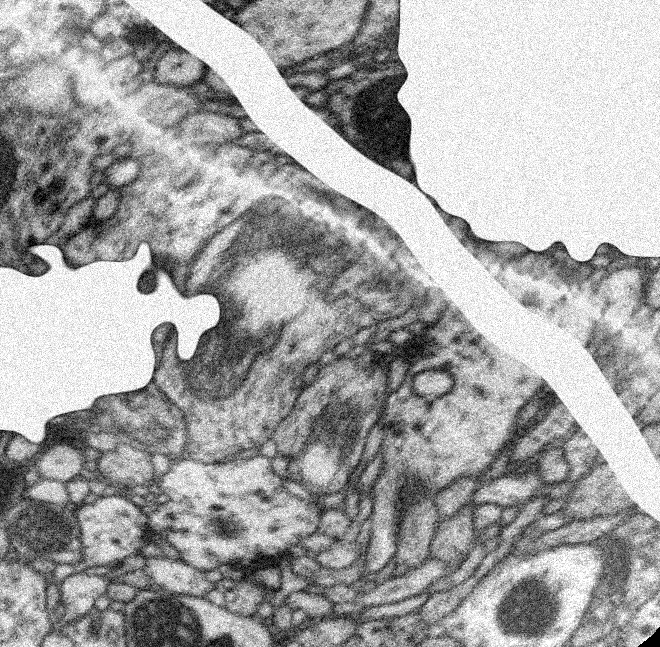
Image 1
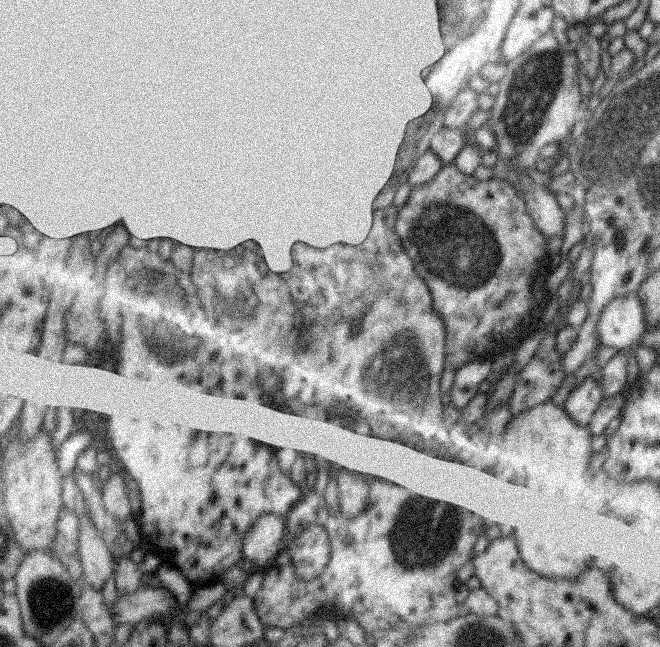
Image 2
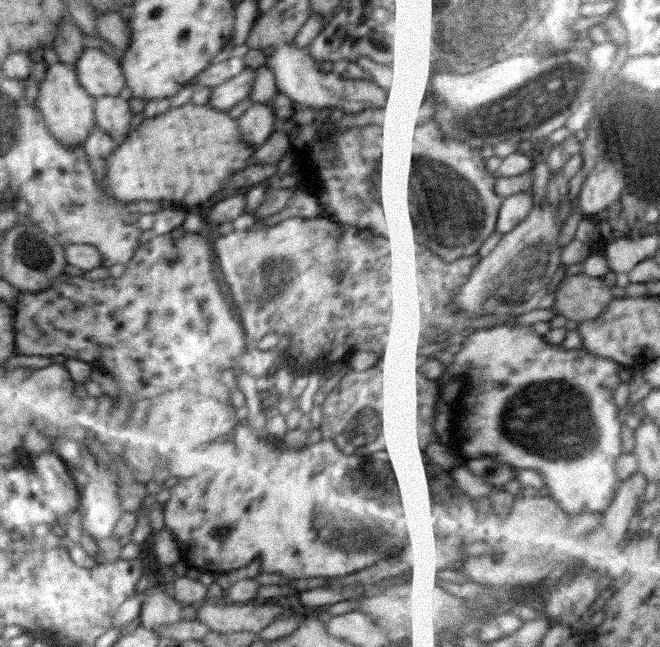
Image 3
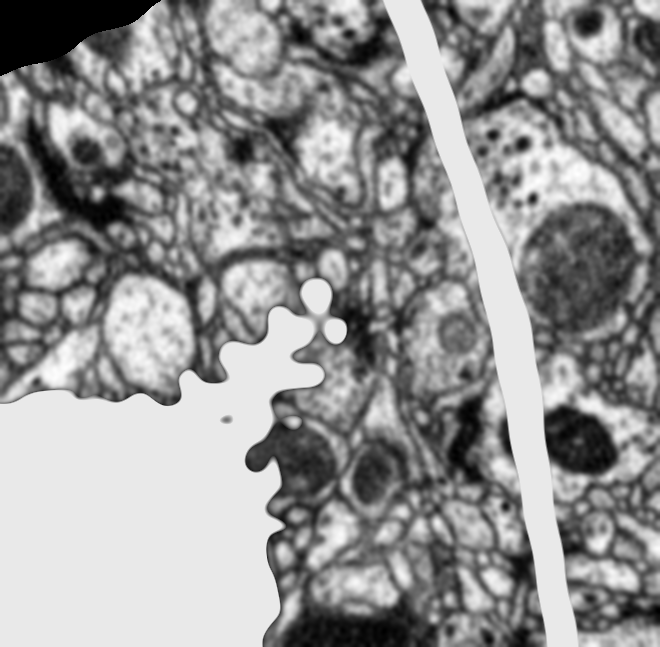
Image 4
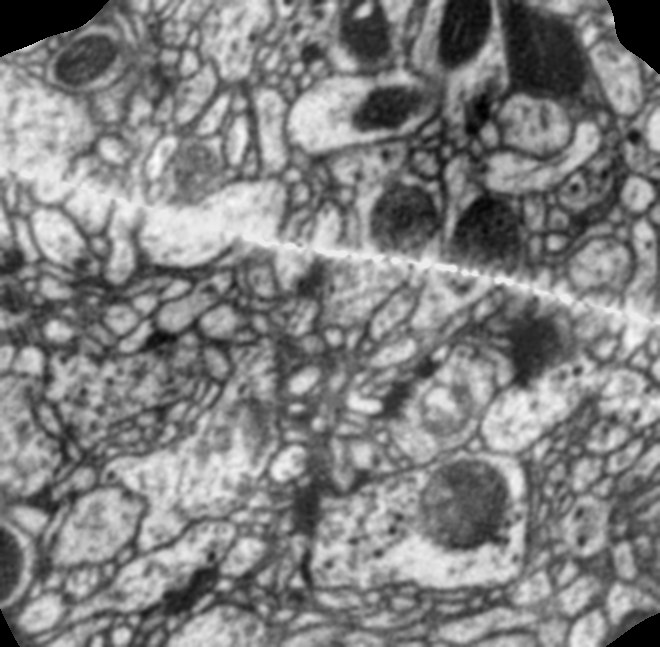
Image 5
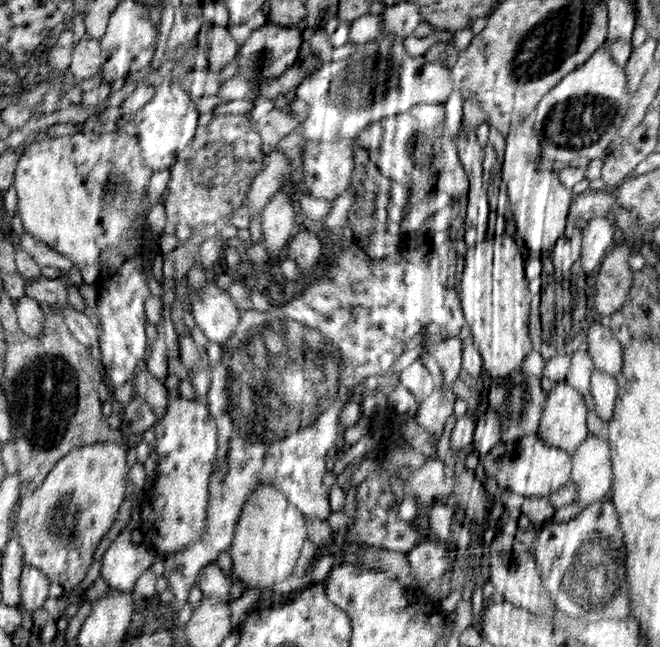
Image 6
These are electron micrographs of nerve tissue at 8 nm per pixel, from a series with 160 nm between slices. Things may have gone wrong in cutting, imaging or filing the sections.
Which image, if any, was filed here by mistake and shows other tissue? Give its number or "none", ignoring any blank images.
none

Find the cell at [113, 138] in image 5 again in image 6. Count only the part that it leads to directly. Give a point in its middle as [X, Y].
[603, 346]

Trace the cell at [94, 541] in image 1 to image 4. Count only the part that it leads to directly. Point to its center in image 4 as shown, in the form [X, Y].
[573, 566]

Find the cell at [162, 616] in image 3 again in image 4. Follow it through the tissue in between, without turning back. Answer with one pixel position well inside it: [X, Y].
[559, 57]

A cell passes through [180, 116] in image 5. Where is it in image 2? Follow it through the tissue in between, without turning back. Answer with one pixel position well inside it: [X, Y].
[659, 290]

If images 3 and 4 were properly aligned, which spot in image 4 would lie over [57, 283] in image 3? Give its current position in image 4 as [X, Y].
[152, 151]

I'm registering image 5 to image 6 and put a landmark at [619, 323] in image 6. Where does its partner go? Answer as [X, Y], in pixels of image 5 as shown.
[152, 118]

